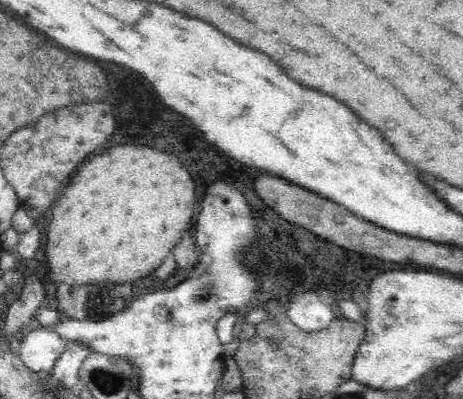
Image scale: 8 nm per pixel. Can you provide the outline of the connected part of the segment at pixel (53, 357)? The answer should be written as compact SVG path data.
M27 328L19 337L19 356L31 371L52 374L55 362L64 352L67 341L54 328Z

